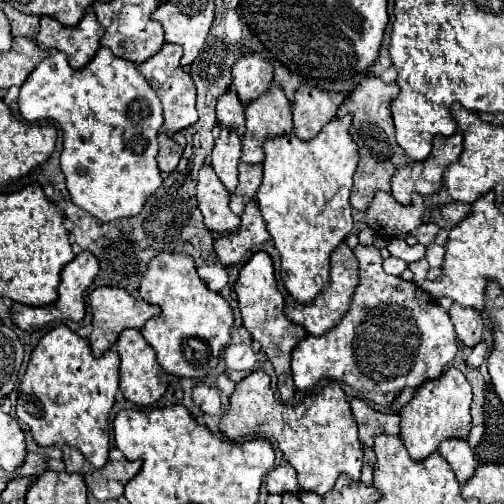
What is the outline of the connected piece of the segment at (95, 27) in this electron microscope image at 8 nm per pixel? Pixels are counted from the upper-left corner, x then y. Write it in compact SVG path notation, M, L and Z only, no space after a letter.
M88 12L76 26L62 26L56 22L56 18L42 16L36 42L44 50L56 48L60 52L66 52L70 66L82 68L94 58L102 36L104 28L96 20L94 12Z

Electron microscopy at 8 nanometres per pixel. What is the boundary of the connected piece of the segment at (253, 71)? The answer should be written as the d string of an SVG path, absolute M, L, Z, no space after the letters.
M248 54L232 66L232 84L242 104L260 98L272 82L272 66L262 54Z

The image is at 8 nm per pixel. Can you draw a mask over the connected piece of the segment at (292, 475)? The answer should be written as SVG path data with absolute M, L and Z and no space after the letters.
M282 464L282 466L274 468L266 476L266 488L270 494L284 494L284 492L288 492L288 488L298 488L296 470L290 464Z

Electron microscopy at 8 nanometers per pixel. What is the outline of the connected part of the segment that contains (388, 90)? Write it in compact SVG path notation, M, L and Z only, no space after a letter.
M366 76L338 110L338 116L352 114L354 118L350 126L350 136L360 148L360 162L354 174L350 204L360 212L366 212L376 192L392 192L392 186L390 186L392 174L400 166L408 166L408 158L394 138L394 120L390 112L390 104L398 96L398 92L400 92L398 84L384 84L380 78Z

